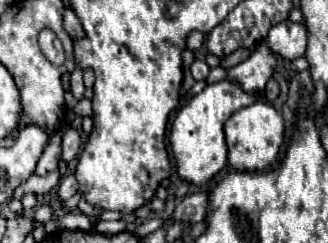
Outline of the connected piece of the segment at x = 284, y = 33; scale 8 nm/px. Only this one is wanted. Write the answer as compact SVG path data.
M284 21L284 23L278 23L274 29L270 29L270 33L266 37L266 43L270 45L270 49L274 53L292 61L292 59L304 57L308 33L306 33L304 25Z

